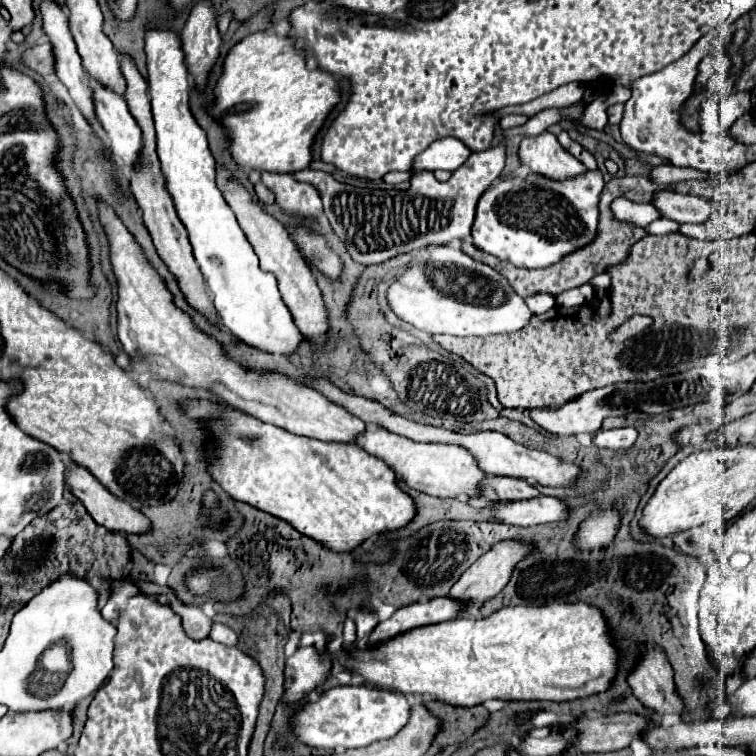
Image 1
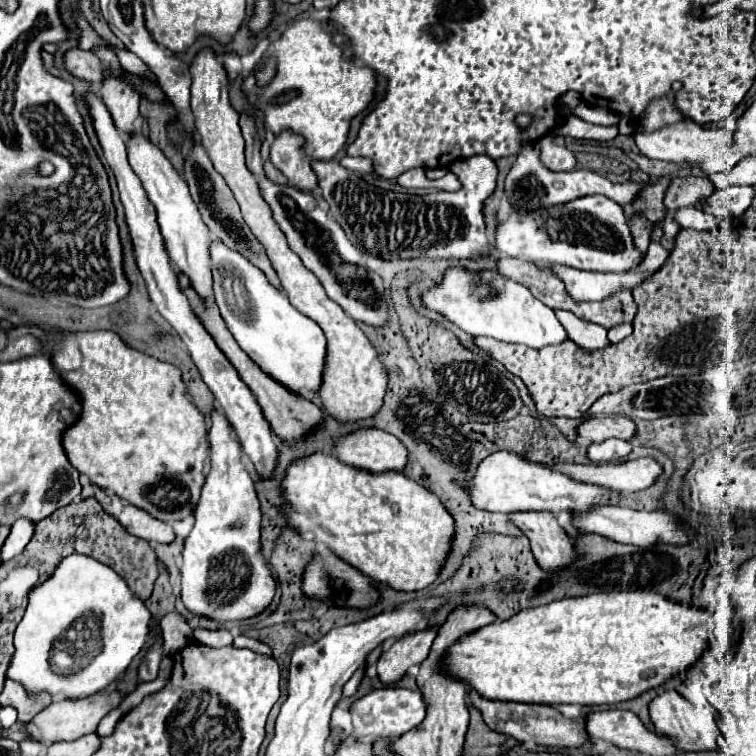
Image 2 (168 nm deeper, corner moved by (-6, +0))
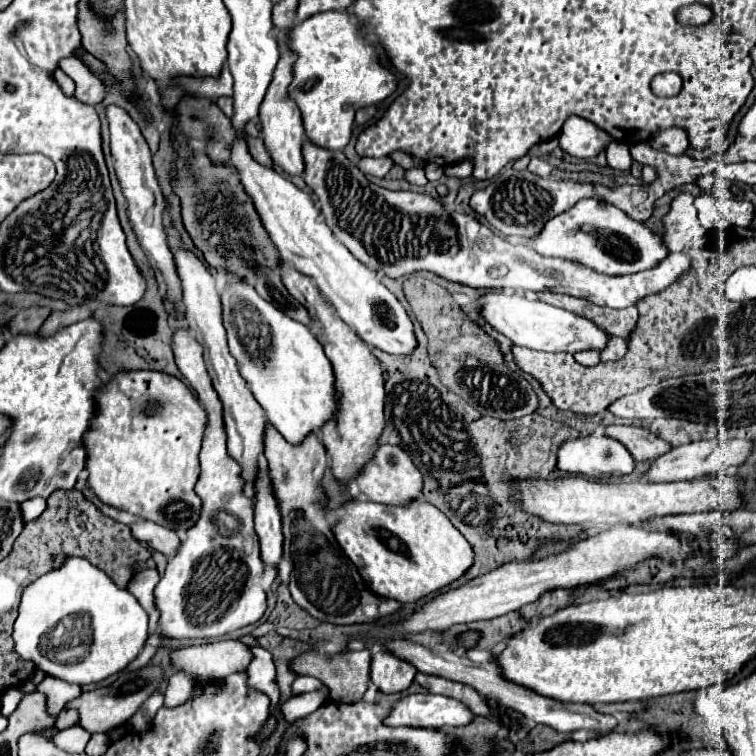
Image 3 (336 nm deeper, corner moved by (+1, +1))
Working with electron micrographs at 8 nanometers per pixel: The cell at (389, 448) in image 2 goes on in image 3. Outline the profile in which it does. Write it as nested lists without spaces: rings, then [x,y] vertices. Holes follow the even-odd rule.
[[[380,445],[374,461],[370,461],[366,469],[356,477],[356,483],[366,499],[382,505],[408,505],[422,497],[422,473],[414,467],[412,459],[396,445]]]

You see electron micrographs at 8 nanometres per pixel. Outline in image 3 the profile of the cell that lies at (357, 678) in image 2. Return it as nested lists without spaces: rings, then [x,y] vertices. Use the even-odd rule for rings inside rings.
[[[298,676],[291,685],[293,694],[316,691],[323,687],[319,679],[311,676]]]

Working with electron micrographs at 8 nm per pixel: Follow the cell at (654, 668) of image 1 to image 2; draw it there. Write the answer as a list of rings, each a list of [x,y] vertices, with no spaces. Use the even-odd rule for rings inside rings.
[[[665,690],[659,696],[655,696],[649,702],[649,714],[651,720],[657,728],[657,732],[665,734],[665,736],[673,736],[677,740],[679,750],[713,750],[715,748],[715,738],[717,738],[717,726],[701,720],[705,718],[703,712],[699,708],[695,708],[695,704],[691,704],[687,698],[683,698],[677,690]]]

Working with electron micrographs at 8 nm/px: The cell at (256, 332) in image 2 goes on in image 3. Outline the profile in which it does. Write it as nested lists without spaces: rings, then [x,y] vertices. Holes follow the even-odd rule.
[[[236,275],[228,277],[228,285],[222,293],[222,309],[228,347],[238,363],[240,375],[256,401],[264,407],[268,423],[288,443],[300,445],[310,433],[318,433],[322,425],[336,419],[340,407],[334,387],[336,377],[322,345],[306,325],[286,317]]]

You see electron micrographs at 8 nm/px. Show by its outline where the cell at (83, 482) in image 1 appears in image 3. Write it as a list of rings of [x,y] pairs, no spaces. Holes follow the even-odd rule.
[[[150,521],[134,525],[132,527],[132,535],[138,541],[148,543],[148,547],[164,553],[166,557],[172,557],[178,551],[178,545],[180,545],[180,539],[178,539],[178,535],[172,529],[166,529],[162,525],[150,523]]]

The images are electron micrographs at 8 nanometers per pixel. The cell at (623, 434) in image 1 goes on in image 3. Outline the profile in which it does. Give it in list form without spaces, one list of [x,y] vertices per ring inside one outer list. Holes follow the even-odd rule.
[[[588,435],[588,437],[578,437],[574,441],[566,441],[558,449],[556,465],[560,471],[568,475],[582,475],[590,479],[602,479],[602,477],[622,477],[630,475],[634,471],[634,459],[630,451],[616,439],[612,437],[598,437],[598,435]]]

